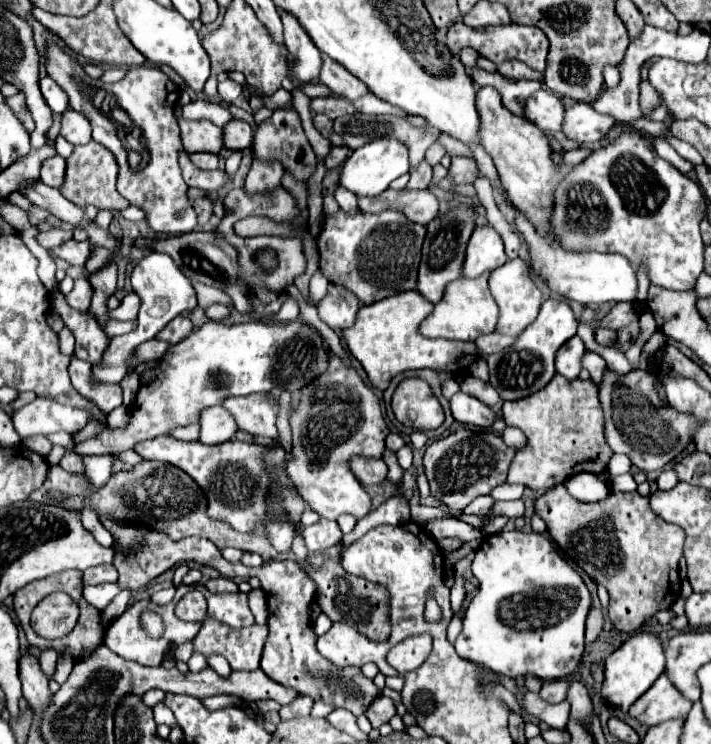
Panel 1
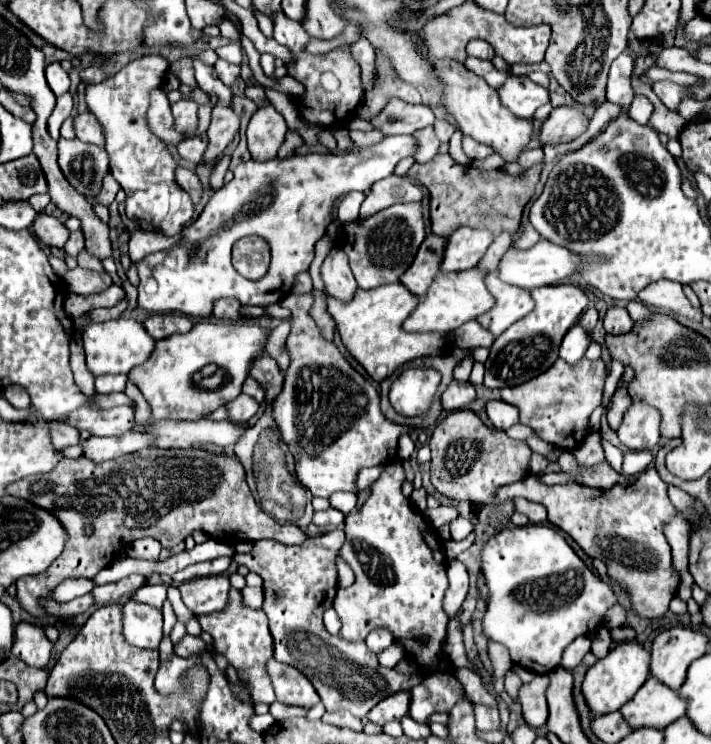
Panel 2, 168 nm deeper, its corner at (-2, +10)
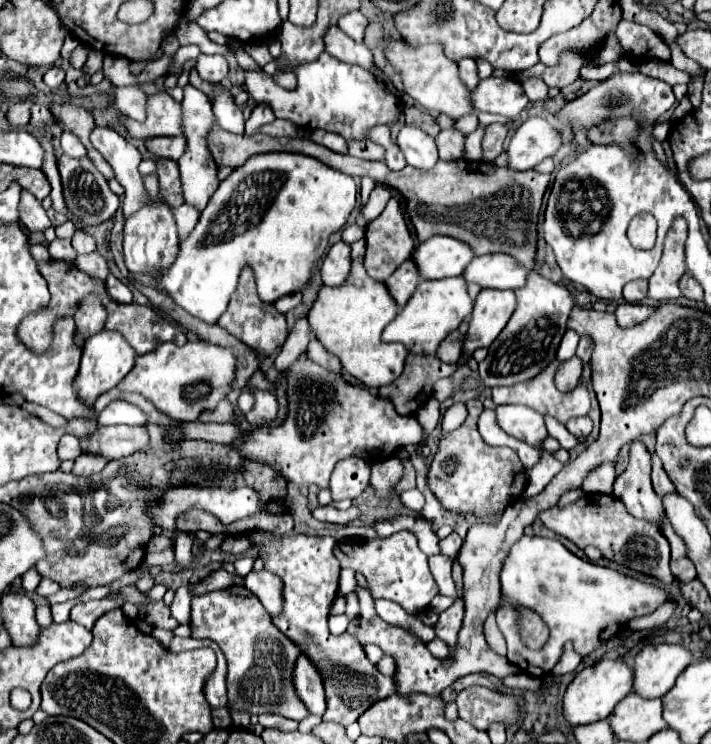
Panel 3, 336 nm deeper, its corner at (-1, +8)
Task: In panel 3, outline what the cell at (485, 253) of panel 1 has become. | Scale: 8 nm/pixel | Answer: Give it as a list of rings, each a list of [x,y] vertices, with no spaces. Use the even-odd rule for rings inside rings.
[[[433,236],[421,242],[413,252],[413,260],[419,264],[419,276],[423,276],[423,280],[461,276],[473,256],[473,250],[465,242],[449,236]]]

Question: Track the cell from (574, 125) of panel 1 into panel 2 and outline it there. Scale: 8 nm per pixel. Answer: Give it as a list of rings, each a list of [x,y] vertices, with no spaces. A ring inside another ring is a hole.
[[[556,106],[542,124],[540,140],[544,144],[572,142],[588,130],[590,116],[580,106]]]

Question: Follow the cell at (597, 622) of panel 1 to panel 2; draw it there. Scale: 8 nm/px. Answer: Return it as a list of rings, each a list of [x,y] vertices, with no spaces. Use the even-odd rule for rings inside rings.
[[[614,604],[612,608],[608,608],[608,614],[604,614],[604,626],[606,626],[608,630],[614,630],[614,628],[622,626],[624,620],[626,620],[626,612],[624,612],[624,608],[618,606],[618,604]]]

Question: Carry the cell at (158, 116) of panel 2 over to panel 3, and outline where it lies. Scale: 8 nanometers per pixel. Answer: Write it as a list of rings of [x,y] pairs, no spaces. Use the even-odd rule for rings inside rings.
[[[139,86],[115,88],[113,98],[115,98],[115,106],[117,106],[123,114],[127,114],[129,118],[135,118],[135,120],[143,120],[143,118],[145,118],[147,94],[145,94]]]

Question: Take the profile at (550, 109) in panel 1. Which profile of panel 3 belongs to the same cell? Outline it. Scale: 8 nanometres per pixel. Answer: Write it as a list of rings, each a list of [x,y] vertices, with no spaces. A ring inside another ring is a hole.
[[[485,78],[471,90],[471,108],[477,112],[501,114],[505,118],[517,118],[529,104],[519,80],[515,78]]]

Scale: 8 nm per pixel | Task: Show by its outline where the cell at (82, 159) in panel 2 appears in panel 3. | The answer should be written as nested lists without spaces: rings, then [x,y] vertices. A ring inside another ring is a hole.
[[[63,154],[59,158],[59,174],[61,174],[61,184],[63,184],[63,198],[67,204],[67,210],[83,224],[83,226],[97,226],[107,222],[109,218],[113,218],[113,214],[119,208],[119,196],[113,194],[107,186],[107,180],[101,172],[97,172],[97,168],[93,166],[93,162],[85,156],[85,158],[71,158],[67,154]]]

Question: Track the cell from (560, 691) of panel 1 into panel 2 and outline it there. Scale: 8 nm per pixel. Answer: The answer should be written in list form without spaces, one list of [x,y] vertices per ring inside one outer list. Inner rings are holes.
[[[540,674],[530,684],[524,684],[520,688],[520,704],[524,712],[524,720],[532,728],[540,728],[548,720],[548,706],[546,706],[546,688],[548,688],[548,676]]]

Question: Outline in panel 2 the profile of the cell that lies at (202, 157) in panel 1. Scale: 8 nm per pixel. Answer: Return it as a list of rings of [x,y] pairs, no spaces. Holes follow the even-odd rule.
[[[206,134],[202,136],[194,136],[194,138],[186,138],[180,146],[178,146],[178,154],[194,164],[200,164],[204,158],[204,150],[208,148],[208,138]]]

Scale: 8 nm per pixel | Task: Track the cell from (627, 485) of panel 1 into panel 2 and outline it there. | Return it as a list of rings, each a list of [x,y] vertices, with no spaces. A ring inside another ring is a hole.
[[[604,440],[604,450],[606,450],[606,458],[608,458],[608,462],[612,464],[612,468],[616,470],[616,472],[622,472],[622,462],[624,462],[624,452],[618,448],[618,446],[614,446],[614,444],[610,444],[608,440]]]

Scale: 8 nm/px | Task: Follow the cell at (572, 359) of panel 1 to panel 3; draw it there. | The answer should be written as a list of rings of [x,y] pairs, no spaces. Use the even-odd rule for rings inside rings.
[[[567,330],[561,344],[559,344],[559,350],[557,350],[557,360],[559,362],[565,362],[569,358],[575,356],[575,350],[577,350],[577,344],[579,344],[579,334],[573,332],[573,330]]]

